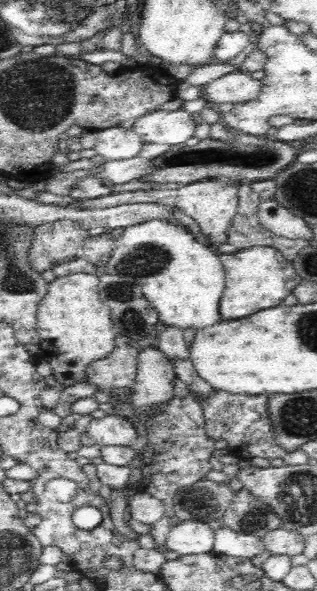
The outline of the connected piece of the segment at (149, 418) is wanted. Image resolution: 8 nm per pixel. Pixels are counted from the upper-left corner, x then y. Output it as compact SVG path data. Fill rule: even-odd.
M177 376L172 378L170 390L172 396L162 404L150 404L146 407L135 404L132 387L100 388L88 379L61 390L53 411L64 418L71 414L70 408L74 402L95 396L98 392L106 394L107 402L111 404L112 414L128 420L134 429L138 428L138 424L144 426L144 432L146 432L144 438L140 436L136 440L138 438L139 440L146 440L146 444L140 452L134 454L132 463L142 470L139 491L159 498L166 508L163 517L151 525L152 530L150 531L150 535L159 548L166 549L166 536L172 528L181 523L180 517L176 516L174 509L176 493L180 489L192 487L196 482L205 479L211 470L210 458L218 454L216 439L206 433L202 403L190 392L187 383Z

